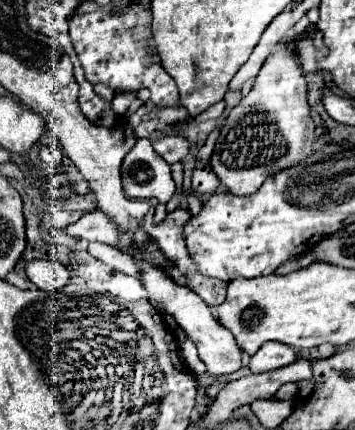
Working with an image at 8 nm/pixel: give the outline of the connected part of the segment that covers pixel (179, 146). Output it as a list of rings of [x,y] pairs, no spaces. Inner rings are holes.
[[[164,136],[152,140],[152,148],[158,156],[162,156],[168,164],[180,162],[188,154],[188,142],[180,136]]]

